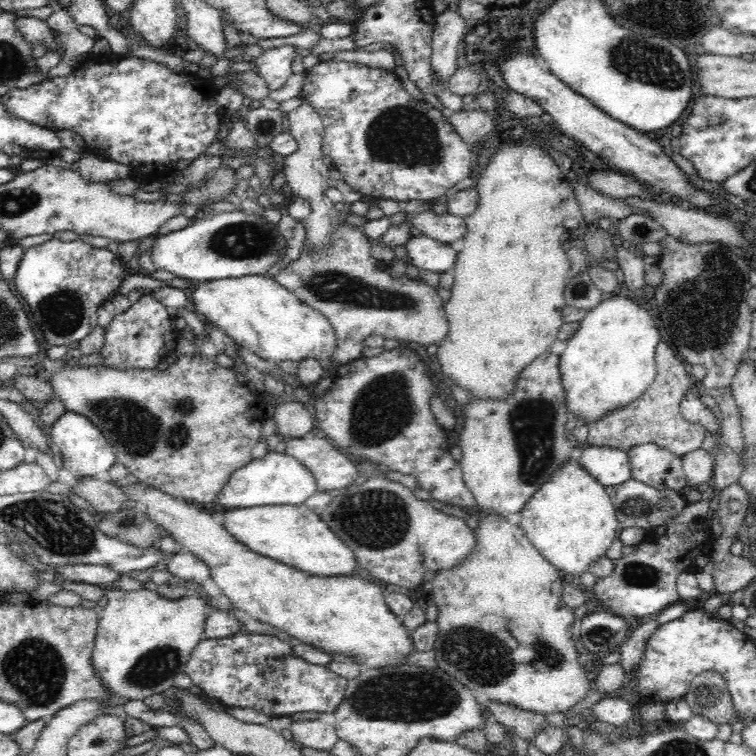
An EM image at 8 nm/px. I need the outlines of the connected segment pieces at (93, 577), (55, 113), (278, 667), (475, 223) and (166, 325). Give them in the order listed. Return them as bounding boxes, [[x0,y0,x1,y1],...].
[[56,564,122,587],[1,56,225,182],[185,631,347,717],[435,140,591,401],[98,294,180,370]]

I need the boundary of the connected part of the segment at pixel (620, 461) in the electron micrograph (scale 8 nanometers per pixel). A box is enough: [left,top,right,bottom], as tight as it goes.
[577,446,633,488]

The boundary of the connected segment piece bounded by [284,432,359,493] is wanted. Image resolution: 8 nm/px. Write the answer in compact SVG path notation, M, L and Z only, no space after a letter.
M310 433L303 438L286 440L286 451L306 466L316 478L317 490L330 490L351 486L359 475L356 466L320 433Z

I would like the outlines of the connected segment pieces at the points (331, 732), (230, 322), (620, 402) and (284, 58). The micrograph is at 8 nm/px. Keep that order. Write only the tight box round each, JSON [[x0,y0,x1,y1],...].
[[287,718,339,752],[191,275,338,364],[559,293,665,424],[254,45,301,91]]

